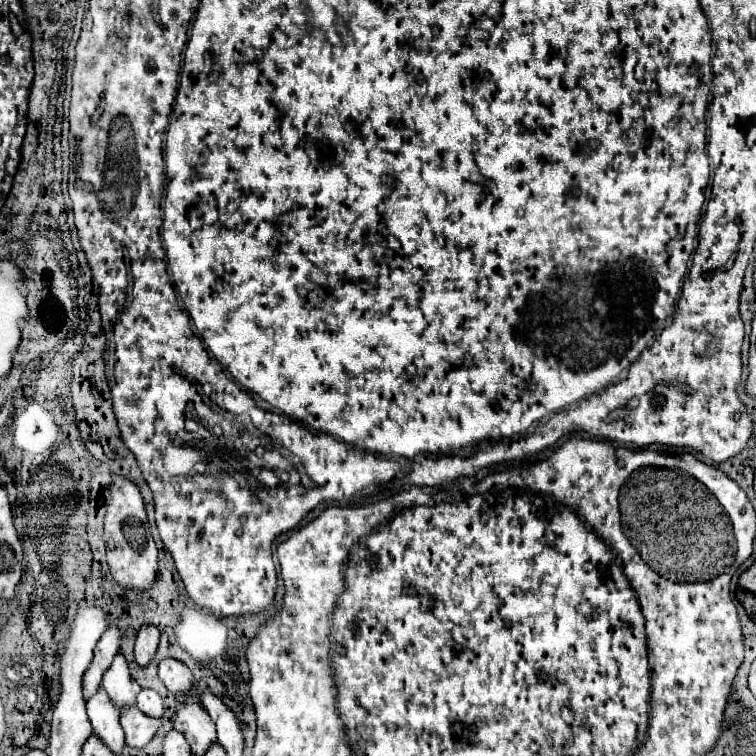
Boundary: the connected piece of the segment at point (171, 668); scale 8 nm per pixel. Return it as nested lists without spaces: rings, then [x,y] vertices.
[[[171,657],[159,663],[159,679],[171,693],[187,693],[195,685],[189,667]]]

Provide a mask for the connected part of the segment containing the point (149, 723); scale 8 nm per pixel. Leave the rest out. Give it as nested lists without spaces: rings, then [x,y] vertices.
[[[129,705],[129,709],[121,709],[121,727],[125,731],[127,745],[143,749],[161,727],[161,719],[147,717],[137,707]]]

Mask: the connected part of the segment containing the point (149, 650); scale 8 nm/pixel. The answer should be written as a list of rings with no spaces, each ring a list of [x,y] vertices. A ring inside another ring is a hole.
[[[143,625],[139,629],[137,641],[135,641],[135,661],[139,665],[147,665],[157,651],[159,645],[159,631],[153,625]]]

